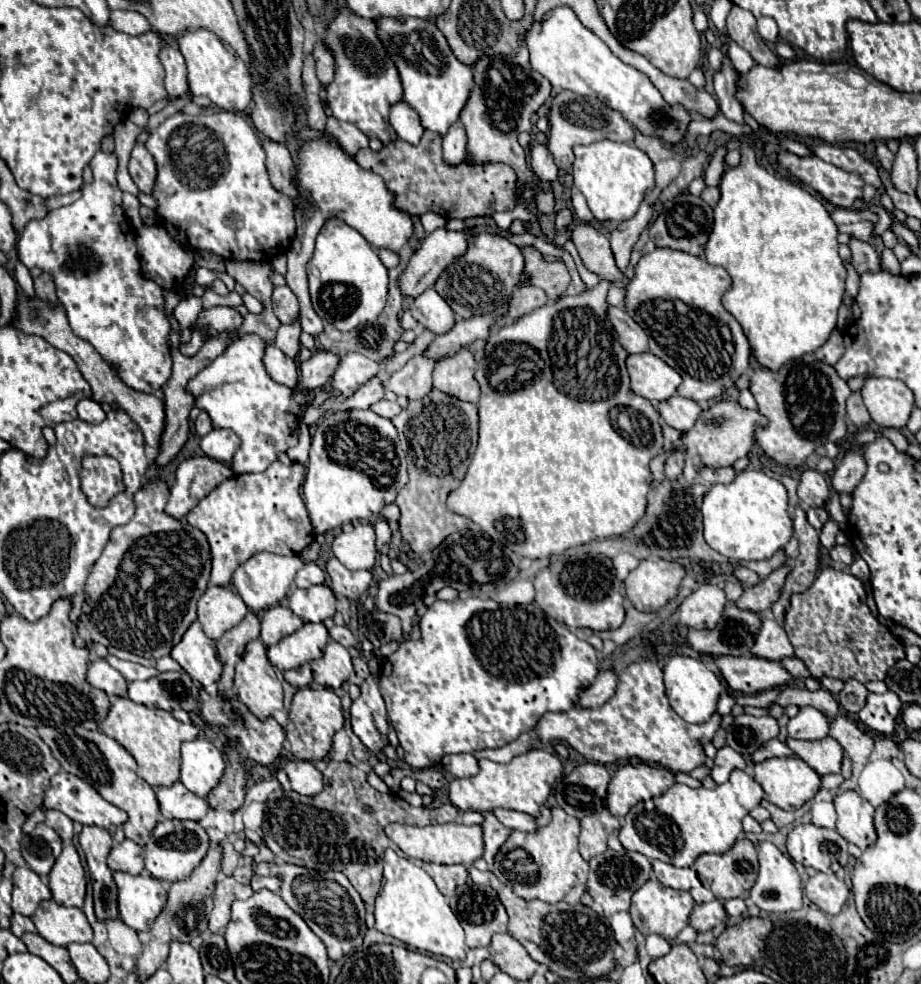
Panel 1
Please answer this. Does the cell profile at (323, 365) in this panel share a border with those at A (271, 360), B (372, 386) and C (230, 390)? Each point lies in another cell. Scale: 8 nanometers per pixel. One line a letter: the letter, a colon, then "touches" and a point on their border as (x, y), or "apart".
A: touches (299, 375)
B: apart
C: touches (300, 390)

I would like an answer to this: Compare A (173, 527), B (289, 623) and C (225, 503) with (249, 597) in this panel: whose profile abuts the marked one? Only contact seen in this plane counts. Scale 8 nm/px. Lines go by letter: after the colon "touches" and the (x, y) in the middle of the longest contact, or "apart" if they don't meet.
A: apart
B: touches (272, 606)
C: touches (257, 553)

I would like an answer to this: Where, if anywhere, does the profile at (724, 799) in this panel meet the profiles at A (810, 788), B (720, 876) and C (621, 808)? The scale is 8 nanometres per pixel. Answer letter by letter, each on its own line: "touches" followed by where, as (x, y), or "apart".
A: touches (757, 782)
B: touches (725, 851)
C: touches (664, 792)

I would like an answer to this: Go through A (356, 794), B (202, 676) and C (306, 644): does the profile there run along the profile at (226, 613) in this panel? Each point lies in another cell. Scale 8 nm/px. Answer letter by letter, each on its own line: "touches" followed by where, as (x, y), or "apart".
A: apart
B: touches (204, 631)
C: apart

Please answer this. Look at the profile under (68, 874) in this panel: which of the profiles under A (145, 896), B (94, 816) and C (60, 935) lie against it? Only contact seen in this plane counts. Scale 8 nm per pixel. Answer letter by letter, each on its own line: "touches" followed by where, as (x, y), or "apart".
A: apart
B: apart
C: touches (65, 905)

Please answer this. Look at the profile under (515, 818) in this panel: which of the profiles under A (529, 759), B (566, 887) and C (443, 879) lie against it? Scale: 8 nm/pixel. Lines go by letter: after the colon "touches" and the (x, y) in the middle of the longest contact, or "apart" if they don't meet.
A: touches (515, 810)
B: touches (526, 831)
C: apart

